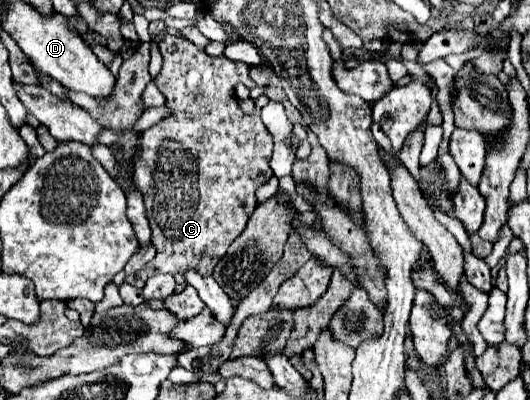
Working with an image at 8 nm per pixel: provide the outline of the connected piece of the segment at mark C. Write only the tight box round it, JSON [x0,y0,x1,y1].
[133,35,271,279]

